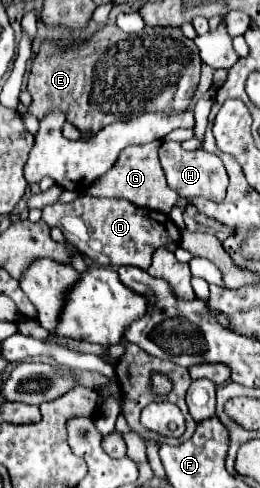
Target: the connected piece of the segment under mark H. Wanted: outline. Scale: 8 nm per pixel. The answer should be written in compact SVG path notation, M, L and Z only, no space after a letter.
M164 141L158 149L162 169L166 173L168 185L180 195L180 197L204 197L210 201L220 203L226 197L226 187L228 187L228 175L222 165L222 161L206 151L184 151L180 143L176 141Z

